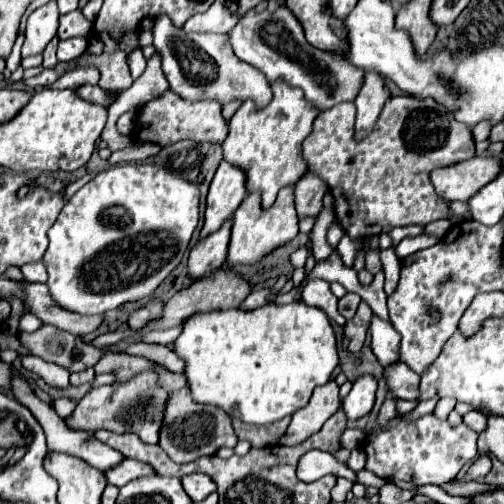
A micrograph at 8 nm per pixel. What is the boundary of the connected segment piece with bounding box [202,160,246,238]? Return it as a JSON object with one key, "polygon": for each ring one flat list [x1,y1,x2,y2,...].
{"polygon":[[222,160,208,190,202,238,206,234,216,232,236,212,236,208,244,198,246,198,246,176,242,176,240,168,234,168,234,164,226,164,226,160]]}

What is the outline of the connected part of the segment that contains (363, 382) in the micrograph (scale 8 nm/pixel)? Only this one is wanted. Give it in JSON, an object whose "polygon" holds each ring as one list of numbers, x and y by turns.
{"polygon":[[364,374,356,378,350,394,344,398,344,412,348,420,358,420,366,416,374,406,374,394,376,394,376,378,372,374]]}

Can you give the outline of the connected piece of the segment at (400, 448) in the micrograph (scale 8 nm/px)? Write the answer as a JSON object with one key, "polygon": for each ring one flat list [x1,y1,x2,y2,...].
{"polygon":[[388,392,378,412,376,424,372,426,362,444,366,452,364,468,374,472,382,480,410,482,416,486,444,484,454,480,462,466,476,456,478,434,464,422,458,426,450,426,446,420,440,420,434,414,426,414,416,422,402,420,396,426,388,426,388,420,392,418,396,418,396,396]]}

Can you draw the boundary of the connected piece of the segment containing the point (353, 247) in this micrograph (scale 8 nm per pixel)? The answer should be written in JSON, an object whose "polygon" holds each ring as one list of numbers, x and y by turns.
{"polygon":[[346,234,342,236,340,244,336,246,336,252,338,252,338,256,342,258,342,264,344,264,344,266,352,266,352,262,354,262,354,256,356,256,358,248,362,248,362,240,354,242,354,240,350,240]]}

